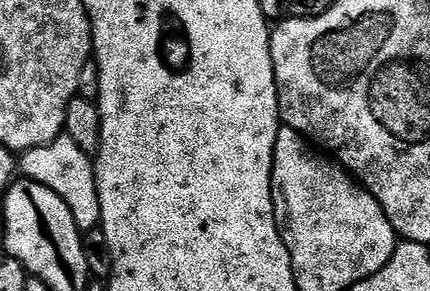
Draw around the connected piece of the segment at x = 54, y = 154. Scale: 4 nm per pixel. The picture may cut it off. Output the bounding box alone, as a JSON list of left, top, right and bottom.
[17,136,101,231]

